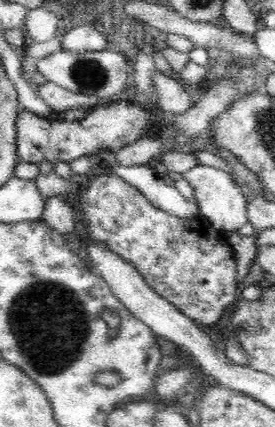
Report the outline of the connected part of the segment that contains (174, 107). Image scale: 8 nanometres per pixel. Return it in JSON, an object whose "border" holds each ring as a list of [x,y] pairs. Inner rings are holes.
{"border":[[[157,69],[152,76],[152,82],[158,106],[170,115],[183,114],[193,103],[194,94],[189,93],[175,78],[166,76]]]}

